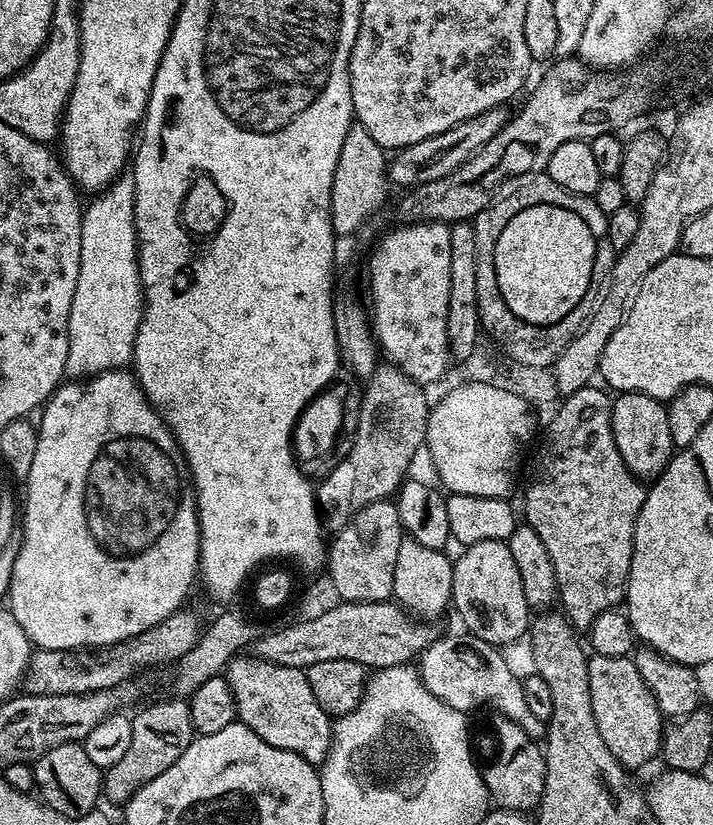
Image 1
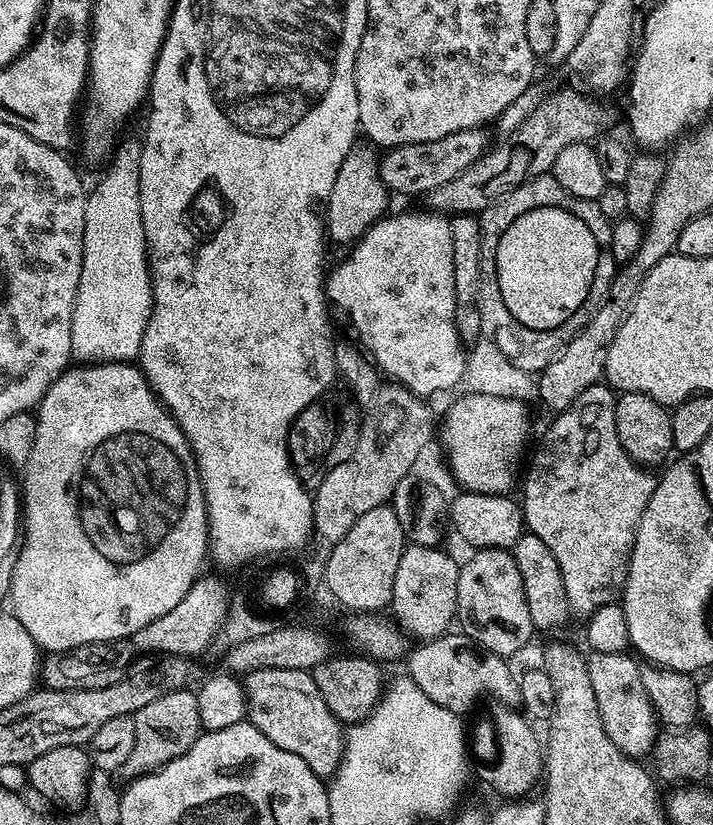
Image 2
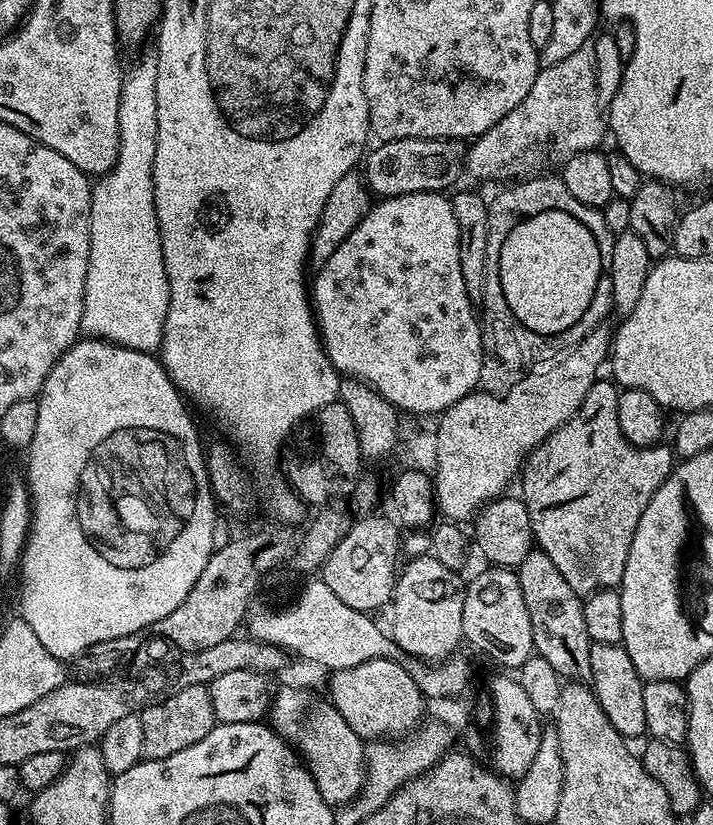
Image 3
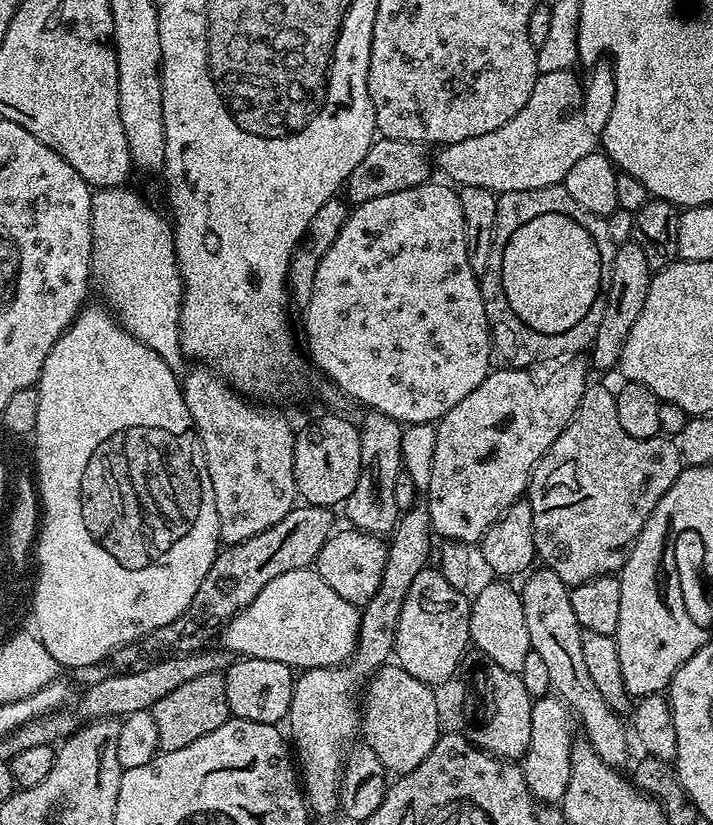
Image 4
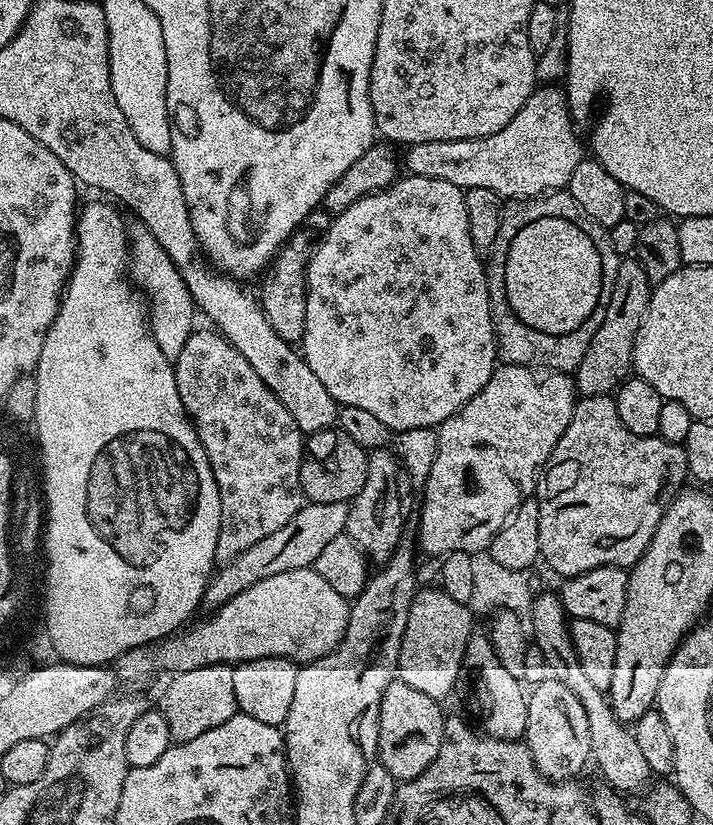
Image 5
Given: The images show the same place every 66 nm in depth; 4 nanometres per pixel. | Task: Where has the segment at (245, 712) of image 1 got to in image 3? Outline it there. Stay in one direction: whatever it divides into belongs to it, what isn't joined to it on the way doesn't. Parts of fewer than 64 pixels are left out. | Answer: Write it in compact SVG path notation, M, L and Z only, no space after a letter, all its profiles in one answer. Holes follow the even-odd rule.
M277 687L272 697L270 724L306 761L318 790L324 795L324 801L333 806L344 806L359 793L363 785L366 775L366 744L361 736L350 730L350 726L346 726L346 718L342 718L342 714L338 714L336 708L331 706L325 708L325 712L320 708L311 708L308 705L307 694L300 688Z

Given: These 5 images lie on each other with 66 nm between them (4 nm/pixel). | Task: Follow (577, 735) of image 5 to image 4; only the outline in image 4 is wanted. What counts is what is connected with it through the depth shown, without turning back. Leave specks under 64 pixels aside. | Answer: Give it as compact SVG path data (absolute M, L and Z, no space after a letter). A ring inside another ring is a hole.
M555 694L541 696L533 703L530 714L530 746L528 753L522 758L522 767L528 789L537 800L545 804L555 805L563 801L566 786L570 786L574 747L572 720L574 722L572 709Z

